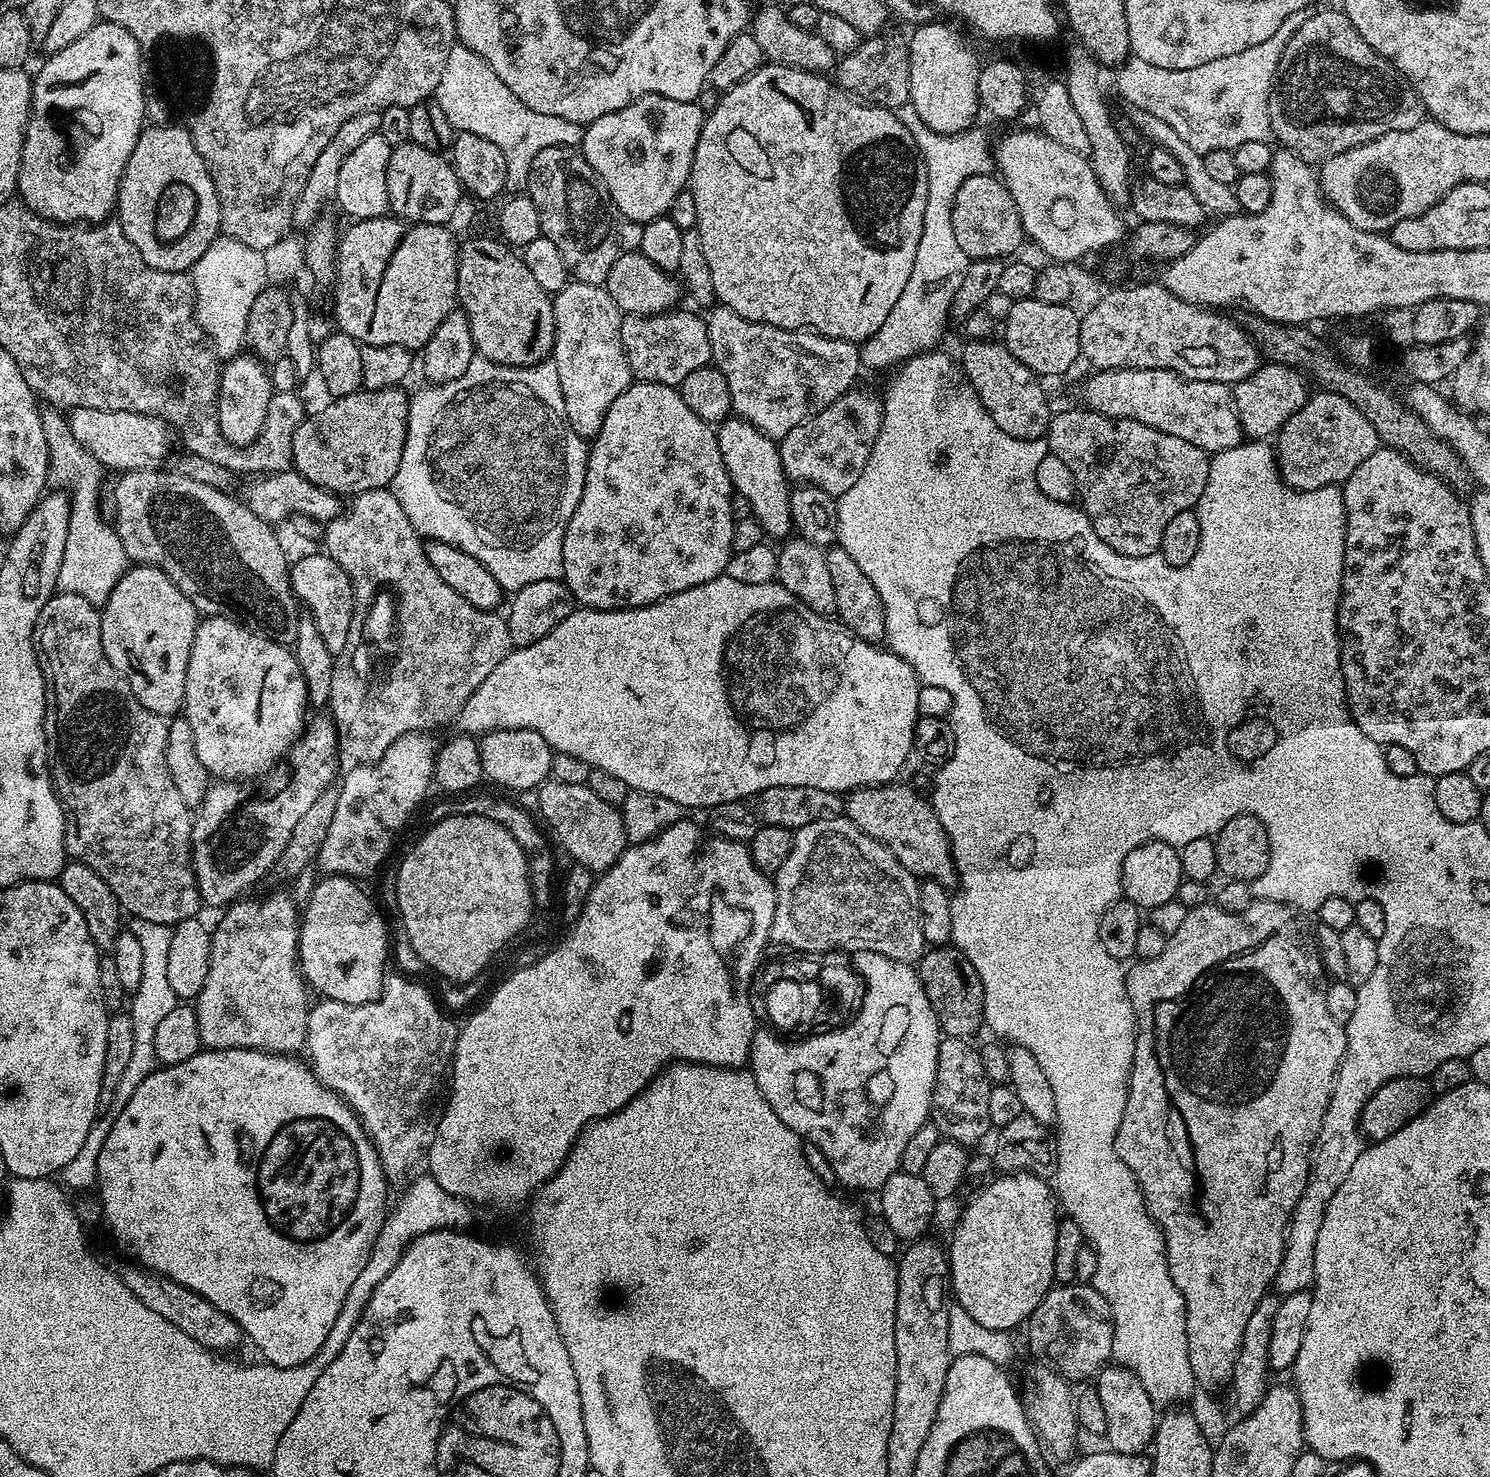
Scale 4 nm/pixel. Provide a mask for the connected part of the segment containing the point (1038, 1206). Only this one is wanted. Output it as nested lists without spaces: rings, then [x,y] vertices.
[[[1029,1172],[997,1175],[963,1205],[950,1236],[950,1292],[979,1325],[1004,1332],[1021,1327],[1053,1287],[1056,1212],[1053,1185]]]

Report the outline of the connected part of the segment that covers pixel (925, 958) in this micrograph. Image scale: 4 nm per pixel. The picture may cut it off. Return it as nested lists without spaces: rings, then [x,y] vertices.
[[[940,946],[925,951],[918,961],[918,975],[920,985],[926,990],[926,998],[934,1010],[937,1022],[940,1023],[941,1033],[945,1037],[959,1036],[972,1038],[984,1024],[984,991],[982,982],[978,978],[978,970],[970,966],[970,962],[954,946]]]

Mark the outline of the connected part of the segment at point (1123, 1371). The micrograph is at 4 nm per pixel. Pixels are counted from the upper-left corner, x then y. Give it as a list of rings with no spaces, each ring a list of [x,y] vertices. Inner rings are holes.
[[[1105,1366],[1095,1377],[1094,1387],[1106,1413],[1107,1447],[1120,1455],[1143,1453],[1155,1441],[1158,1423],[1158,1405],[1146,1394],[1146,1386],[1128,1368]]]

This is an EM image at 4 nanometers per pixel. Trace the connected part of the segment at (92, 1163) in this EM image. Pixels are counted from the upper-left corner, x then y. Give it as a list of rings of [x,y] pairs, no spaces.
[[[131,917],[129,919],[128,930],[134,934],[142,949],[142,979],[138,990],[131,995],[128,1006],[128,1013],[133,1025],[134,1043],[130,1059],[122,1072],[118,1085],[114,1090],[114,1097],[104,1113],[92,1124],[87,1131],[86,1139],[82,1142],[82,1147],[73,1161],[68,1162],[60,1173],[61,1181],[65,1187],[88,1188],[96,1184],[98,1156],[101,1154],[102,1146],[105,1145],[107,1134],[113,1129],[113,1124],[122,1110],[126,1108],[126,1103],[134,1096],[138,1086],[156,1066],[156,1059],[153,1054],[154,1030],[158,1023],[170,1014],[170,1010],[176,1008],[178,998],[171,989],[170,980],[167,977],[167,955],[170,950],[170,938],[172,937],[171,927],[166,924],[148,922],[146,919]]]

